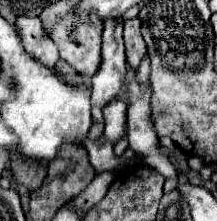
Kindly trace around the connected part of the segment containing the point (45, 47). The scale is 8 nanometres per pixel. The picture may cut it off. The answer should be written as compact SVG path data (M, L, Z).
M19 16L17 18L17 28L21 32L25 50L33 54L37 60L41 60L47 66L55 66L59 60L57 46L49 36L45 36L45 30L41 26L39 18L29 18L29 16Z

